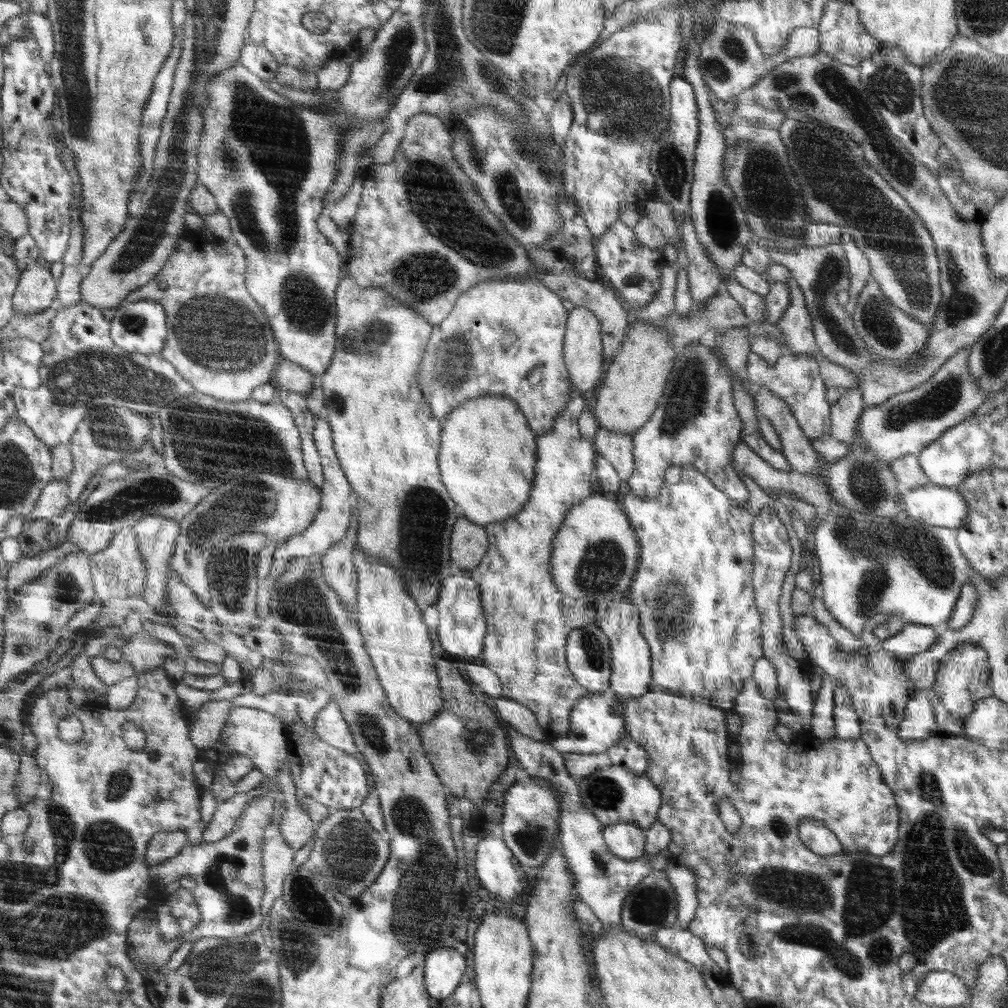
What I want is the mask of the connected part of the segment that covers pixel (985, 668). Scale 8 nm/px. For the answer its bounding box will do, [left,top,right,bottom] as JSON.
[931,643,993,723]

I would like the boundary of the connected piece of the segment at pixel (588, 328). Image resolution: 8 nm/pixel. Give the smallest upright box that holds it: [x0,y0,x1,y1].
[563,307,603,390]

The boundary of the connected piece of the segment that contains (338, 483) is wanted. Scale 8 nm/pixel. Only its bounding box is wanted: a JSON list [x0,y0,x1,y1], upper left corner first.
[257,417,354,614]

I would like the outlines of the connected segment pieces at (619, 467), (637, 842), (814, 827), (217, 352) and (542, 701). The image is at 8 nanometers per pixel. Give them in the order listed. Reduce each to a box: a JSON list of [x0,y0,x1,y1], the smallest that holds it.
[[595,429,633,482],[603,822,647,860],[798,818,844,856],[118,234,280,402],[469,392,595,738]]

